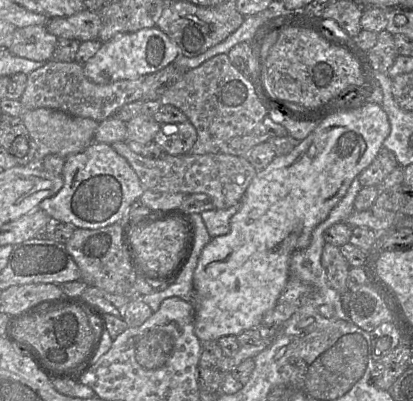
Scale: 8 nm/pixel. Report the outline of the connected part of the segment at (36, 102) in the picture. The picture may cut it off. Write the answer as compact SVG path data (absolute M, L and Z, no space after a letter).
M51 59L44 66L27 75L27 84L19 99L23 111L49 108L74 117L90 118L100 123L114 111L134 101L142 100L145 77L119 80L107 85L95 84L83 72L83 65Z

